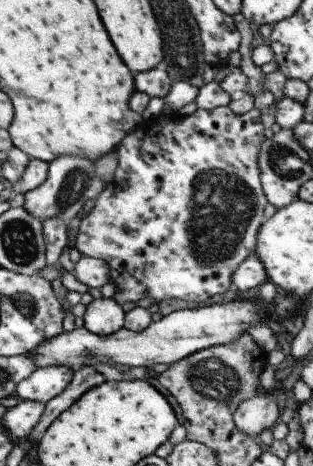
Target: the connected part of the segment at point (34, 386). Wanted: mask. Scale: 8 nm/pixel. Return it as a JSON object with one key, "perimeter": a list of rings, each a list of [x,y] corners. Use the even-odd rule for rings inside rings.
{"perimeter":[[[40,367],[18,387],[18,396],[24,401],[33,400],[48,404],[68,390],[76,370],[72,367]]]}

